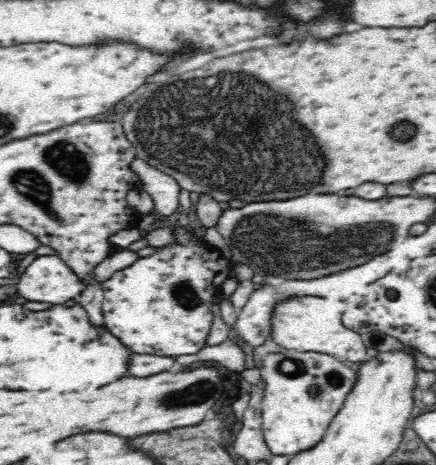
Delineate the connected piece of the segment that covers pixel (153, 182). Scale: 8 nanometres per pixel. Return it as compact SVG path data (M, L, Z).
M134 158L133 169L141 178L143 190L152 197L158 213L170 216L180 208L180 186L174 178L146 166L139 158Z

